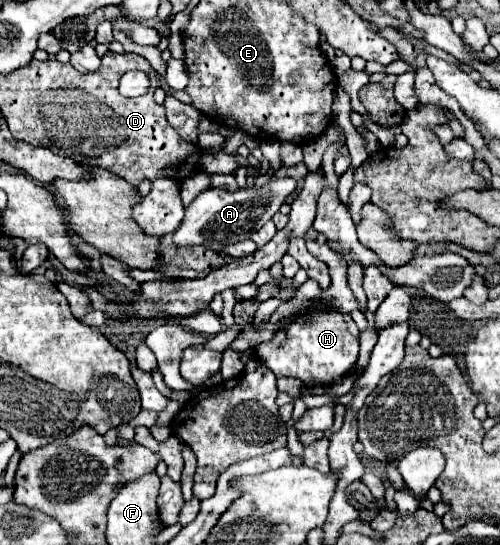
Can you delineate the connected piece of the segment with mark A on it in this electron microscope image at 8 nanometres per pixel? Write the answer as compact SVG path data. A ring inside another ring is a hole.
M280 178L272 180L262 188L250 186L246 190L228 192L222 188L208 188L200 192L186 208L184 218L178 226L178 230L172 236L172 242L176 248L186 246L204 246L214 252L222 252L226 246L232 246L236 242L248 240L256 228L264 226L280 208L280 204L294 192L296 180L294 178Z

